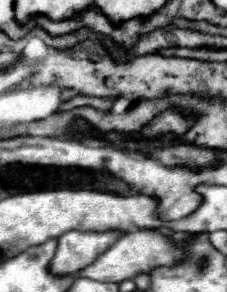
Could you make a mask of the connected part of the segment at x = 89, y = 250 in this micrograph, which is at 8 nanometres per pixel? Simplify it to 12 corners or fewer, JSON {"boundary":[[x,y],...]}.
{"boundary":[[67,232],[49,262],[53,276],[79,276],[117,232]]}

